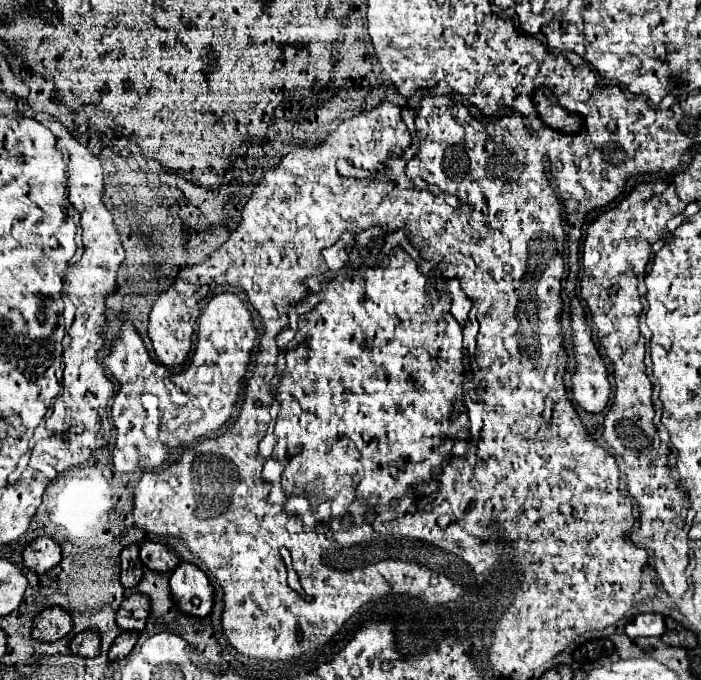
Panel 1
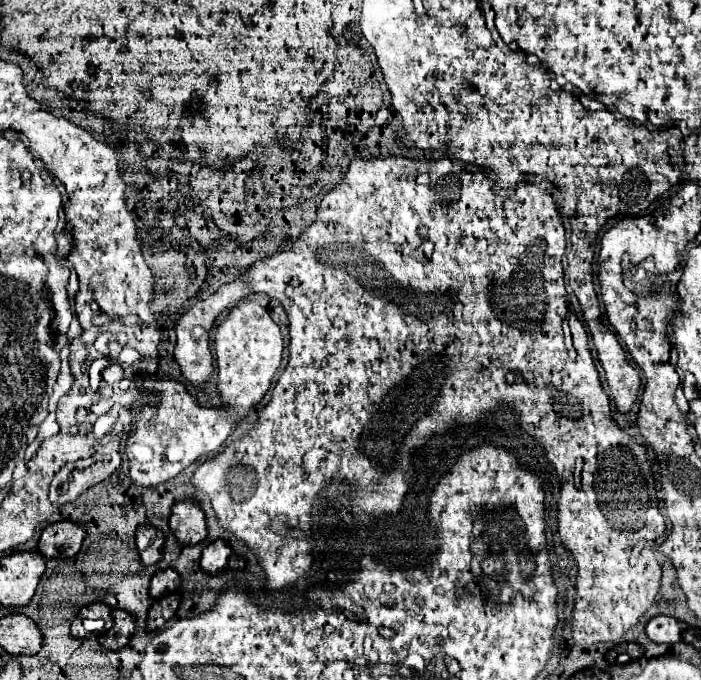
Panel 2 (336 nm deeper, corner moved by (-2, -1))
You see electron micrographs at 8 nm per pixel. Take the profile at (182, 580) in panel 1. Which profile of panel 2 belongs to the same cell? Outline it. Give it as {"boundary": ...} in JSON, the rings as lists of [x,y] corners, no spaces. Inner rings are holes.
{"boundary":[[[214,540],[202,552],[202,570],[208,574],[220,574],[222,570],[234,570],[236,562],[232,558],[232,548],[224,540]]]}

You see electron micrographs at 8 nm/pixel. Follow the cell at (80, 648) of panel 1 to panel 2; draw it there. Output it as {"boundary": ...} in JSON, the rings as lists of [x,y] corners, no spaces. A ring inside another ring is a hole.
{"boundary":[[[114,610],[112,612],[112,628],[102,632],[98,636],[98,642],[110,650],[118,650],[126,646],[136,630],[136,618],[124,610]]]}

